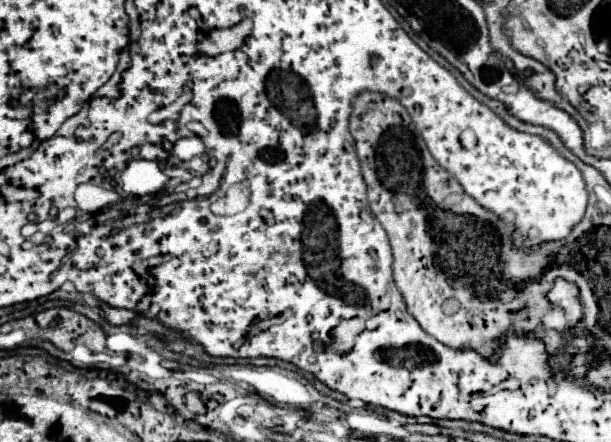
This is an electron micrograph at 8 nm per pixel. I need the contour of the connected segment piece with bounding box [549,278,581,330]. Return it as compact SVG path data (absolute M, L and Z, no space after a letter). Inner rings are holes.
M558 278L555 280L553 290L549 292L549 300L553 302L553 306L559 306L559 308L565 310L565 314L569 318L565 330L573 328L575 322L581 318L581 304L577 300L577 286L569 281Z

